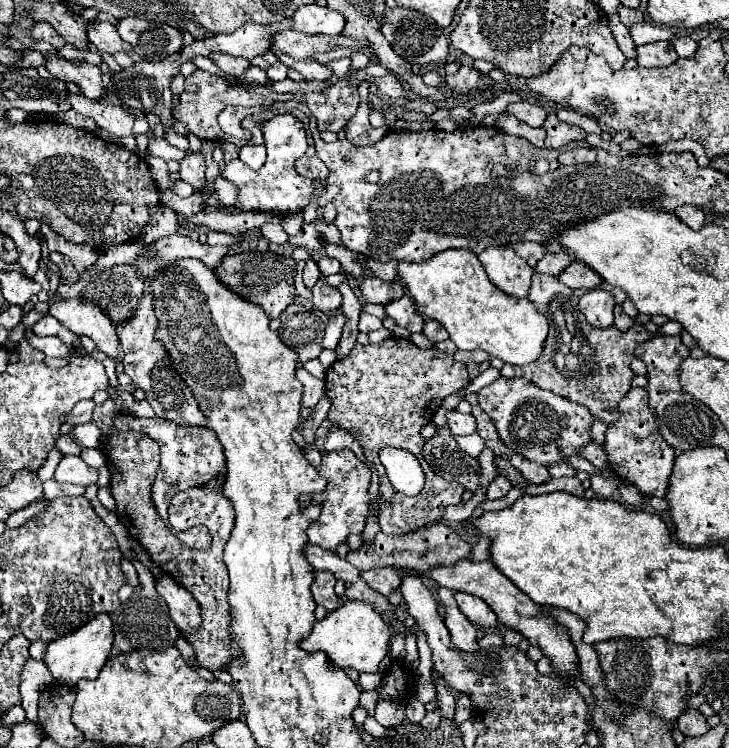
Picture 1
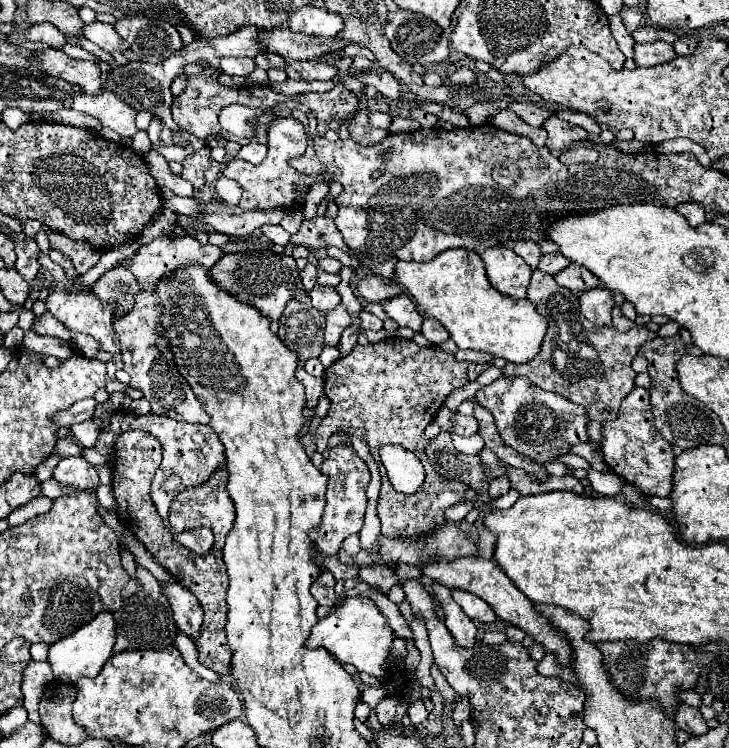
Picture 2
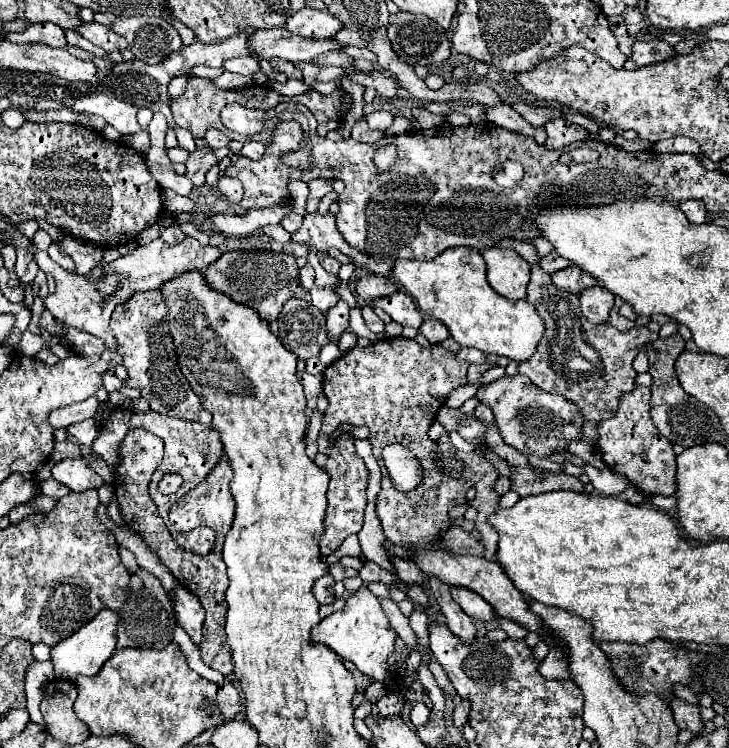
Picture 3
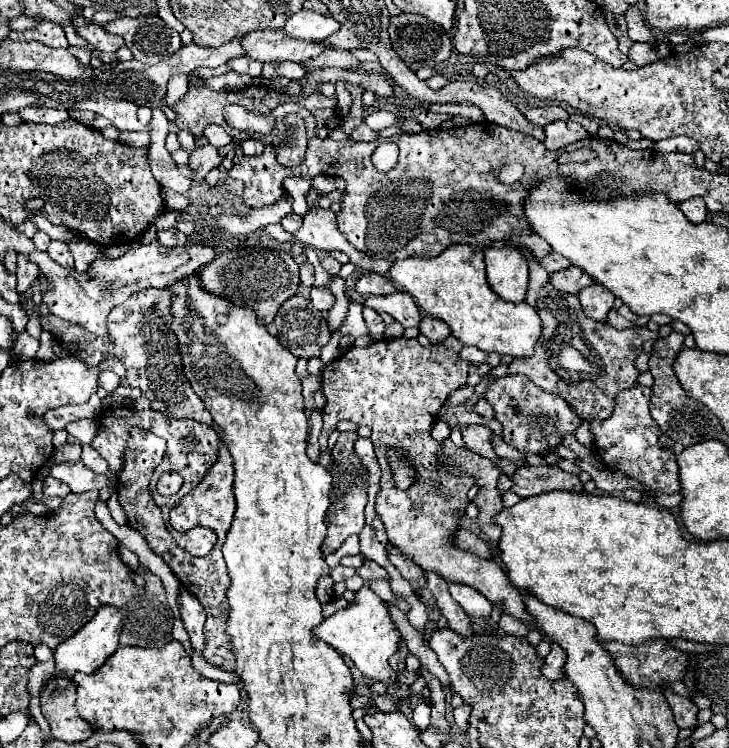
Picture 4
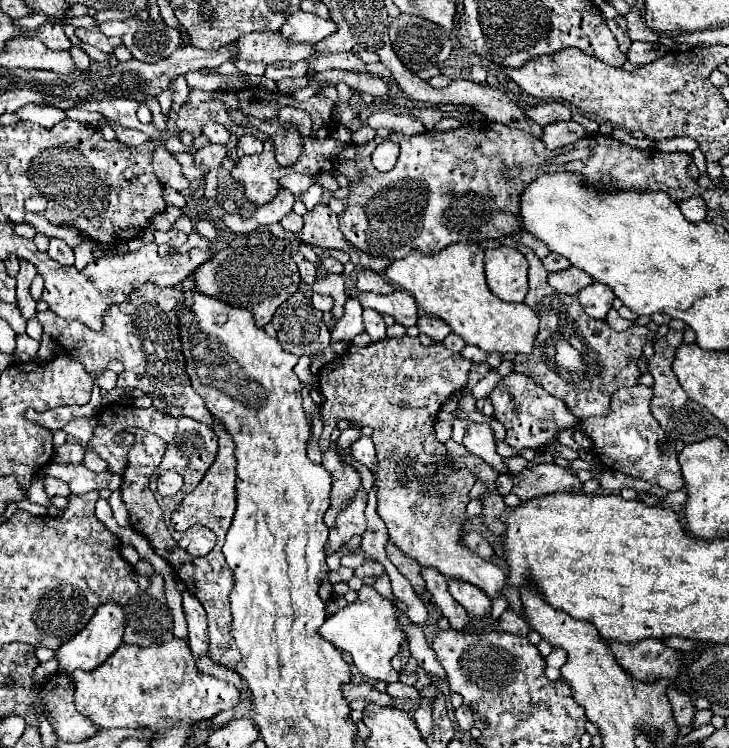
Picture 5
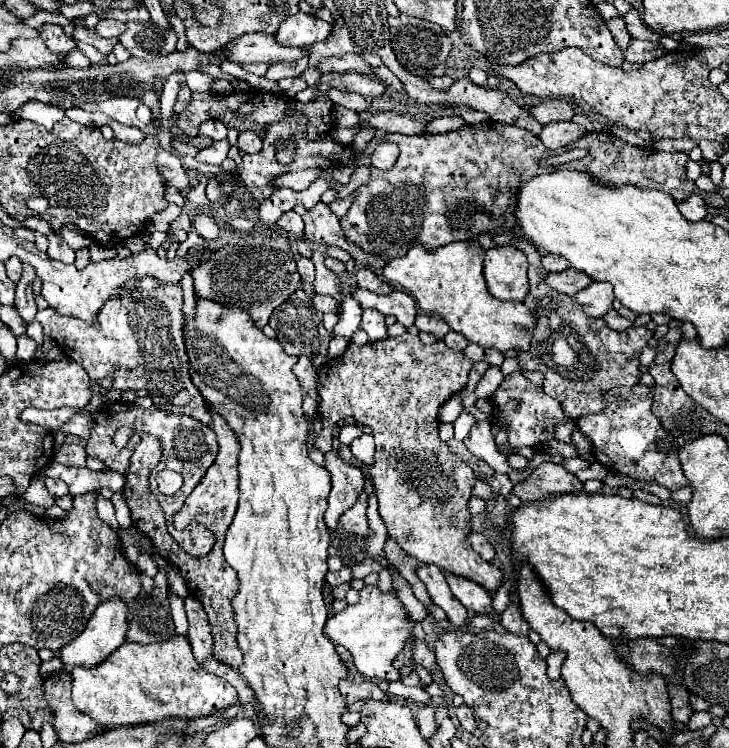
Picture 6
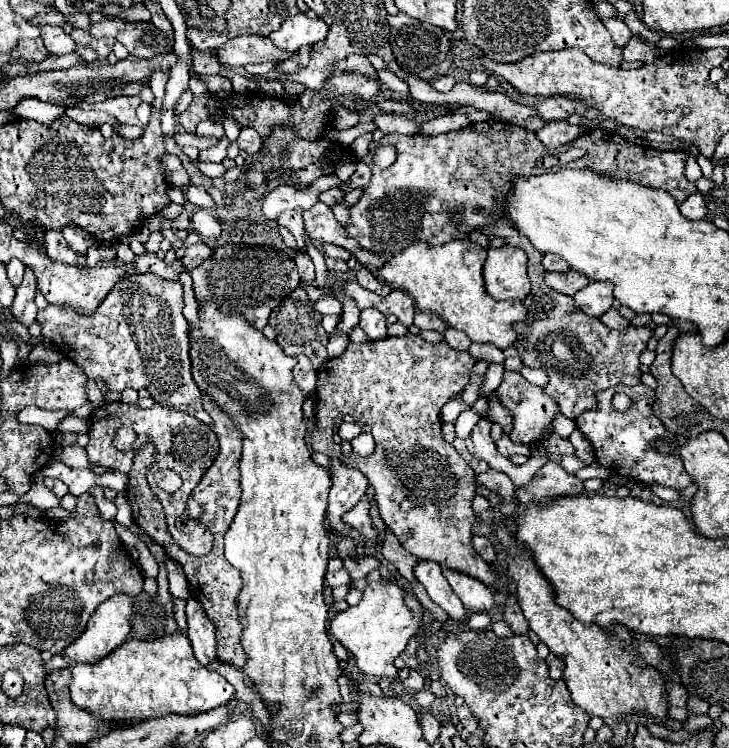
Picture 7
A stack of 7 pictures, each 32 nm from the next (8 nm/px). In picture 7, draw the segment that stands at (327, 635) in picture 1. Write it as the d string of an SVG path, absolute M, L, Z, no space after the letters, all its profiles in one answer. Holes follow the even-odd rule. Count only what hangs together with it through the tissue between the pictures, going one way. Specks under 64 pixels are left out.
M380 578L366 586L358 606L348 608L346 612L338 612L338 616L332 620L328 632L332 634L334 640L338 640L344 648L352 652L362 672L382 678L398 676L394 660L422 626L422 616L416 616L406 606L404 598L406 598L406 590L396 578L390 578L388 582Z

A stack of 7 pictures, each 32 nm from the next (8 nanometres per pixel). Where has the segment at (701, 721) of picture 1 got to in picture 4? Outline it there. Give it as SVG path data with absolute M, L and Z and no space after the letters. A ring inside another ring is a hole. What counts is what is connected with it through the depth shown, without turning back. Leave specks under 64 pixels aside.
M666 688L666 700L668 700L668 704L674 712L674 720L680 728L696 728L698 726L698 722L696 722L698 708L690 698L684 698L676 692L672 692L670 688Z

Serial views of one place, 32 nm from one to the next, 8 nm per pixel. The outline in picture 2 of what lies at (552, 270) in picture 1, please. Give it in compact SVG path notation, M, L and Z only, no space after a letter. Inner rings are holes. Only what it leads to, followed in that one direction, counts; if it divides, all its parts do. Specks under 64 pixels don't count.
M556 252L556 254L546 254L546 256L542 256L542 260L540 260L538 268L540 268L542 272L546 272L546 274L552 274L552 276L554 276L554 274L558 274L560 270L564 270L568 264L570 264L570 260Z

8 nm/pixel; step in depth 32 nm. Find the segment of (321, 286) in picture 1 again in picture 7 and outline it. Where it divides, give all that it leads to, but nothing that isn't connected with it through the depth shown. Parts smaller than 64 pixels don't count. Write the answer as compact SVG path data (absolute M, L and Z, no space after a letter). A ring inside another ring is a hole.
M324 296L324 298L316 300L316 310L320 314L340 314L342 312L342 302L332 298L332 296Z

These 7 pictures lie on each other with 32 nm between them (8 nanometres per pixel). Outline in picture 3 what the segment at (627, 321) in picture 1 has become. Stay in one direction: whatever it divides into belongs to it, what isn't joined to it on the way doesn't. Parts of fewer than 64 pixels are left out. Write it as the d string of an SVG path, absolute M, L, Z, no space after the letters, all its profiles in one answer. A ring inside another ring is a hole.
M612 308L612 312L610 312L610 324L614 328L618 328L618 330L630 330L634 326L634 322L632 320L626 320L624 316L620 316L616 308Z

